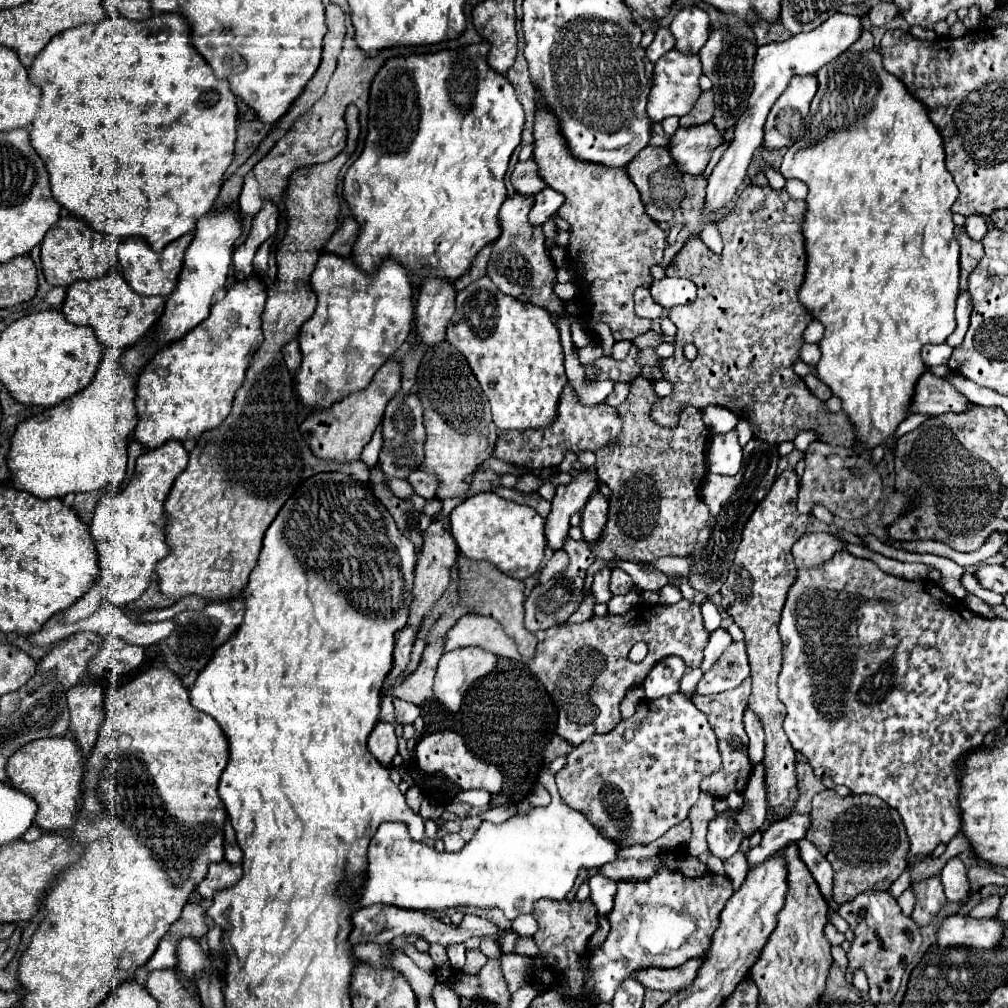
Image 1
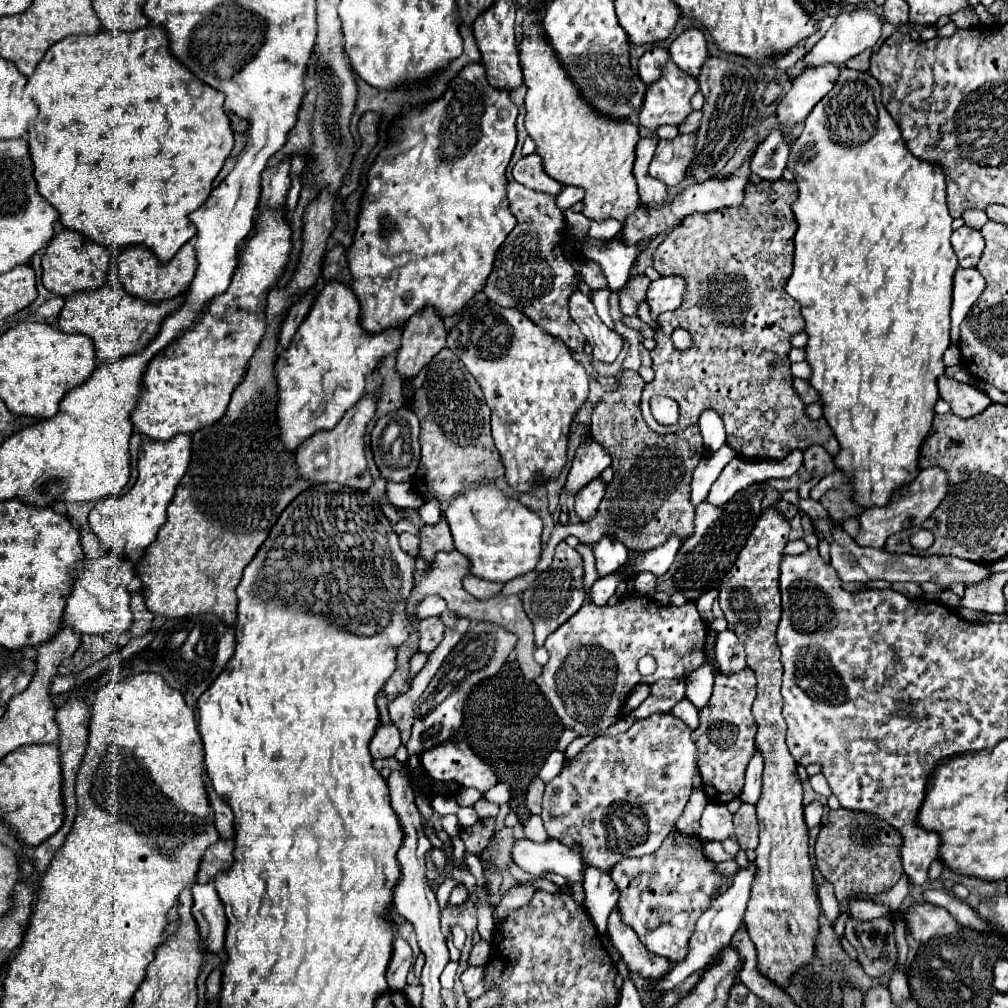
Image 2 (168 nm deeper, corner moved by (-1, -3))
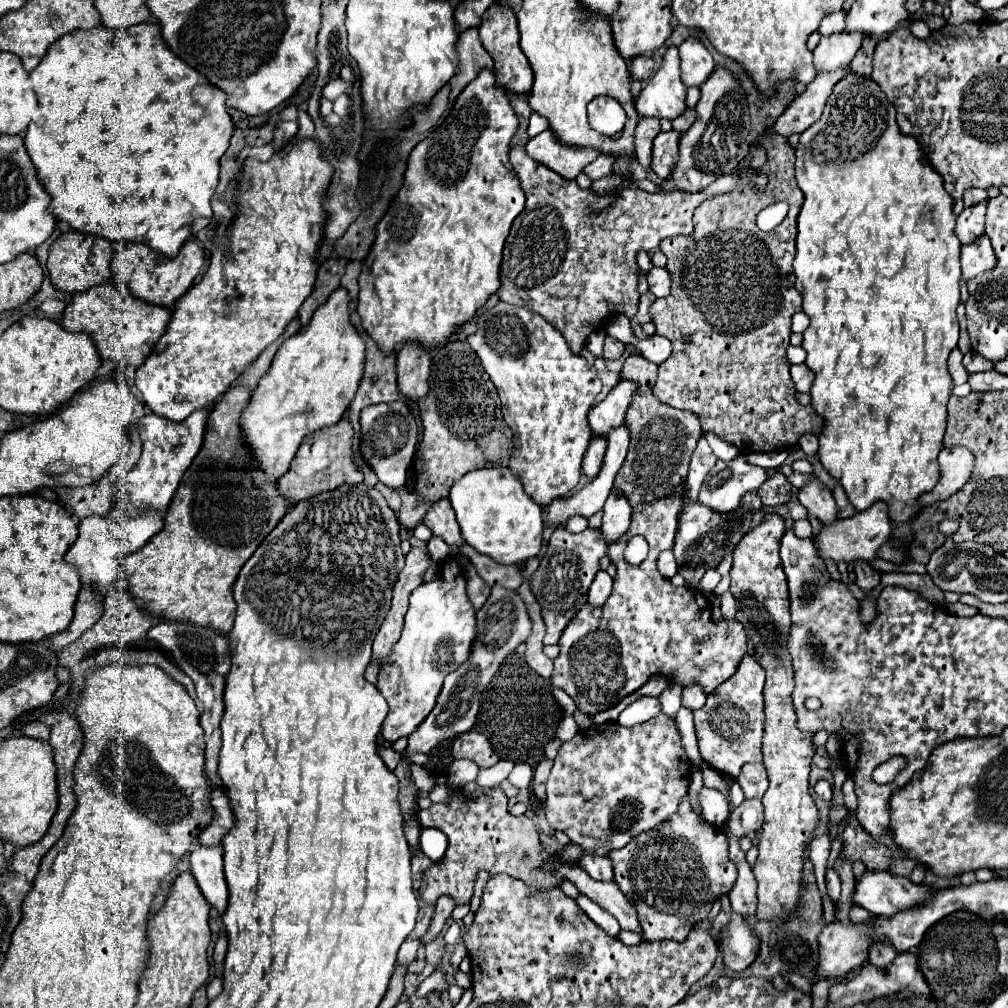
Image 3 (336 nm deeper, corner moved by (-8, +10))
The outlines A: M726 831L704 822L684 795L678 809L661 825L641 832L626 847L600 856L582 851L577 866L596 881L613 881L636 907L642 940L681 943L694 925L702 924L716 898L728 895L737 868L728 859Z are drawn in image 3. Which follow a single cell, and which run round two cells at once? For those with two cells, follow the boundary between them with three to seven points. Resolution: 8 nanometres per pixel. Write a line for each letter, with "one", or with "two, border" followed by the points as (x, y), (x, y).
A: two, border (608, 855), (607, 857), (611, 861), (613, 871), (613, 881)

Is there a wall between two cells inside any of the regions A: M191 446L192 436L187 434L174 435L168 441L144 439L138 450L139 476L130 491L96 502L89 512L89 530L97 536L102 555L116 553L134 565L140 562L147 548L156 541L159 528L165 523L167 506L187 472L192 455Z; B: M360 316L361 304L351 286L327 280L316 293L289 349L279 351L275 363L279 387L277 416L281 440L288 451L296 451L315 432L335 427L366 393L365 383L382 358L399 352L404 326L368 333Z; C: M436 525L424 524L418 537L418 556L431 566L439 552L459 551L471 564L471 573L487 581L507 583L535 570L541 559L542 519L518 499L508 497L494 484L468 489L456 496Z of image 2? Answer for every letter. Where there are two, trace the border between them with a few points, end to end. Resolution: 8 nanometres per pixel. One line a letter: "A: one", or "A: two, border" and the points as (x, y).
A: one
B: one
C: two, border (444, 518), (450, 534), (455, 549)

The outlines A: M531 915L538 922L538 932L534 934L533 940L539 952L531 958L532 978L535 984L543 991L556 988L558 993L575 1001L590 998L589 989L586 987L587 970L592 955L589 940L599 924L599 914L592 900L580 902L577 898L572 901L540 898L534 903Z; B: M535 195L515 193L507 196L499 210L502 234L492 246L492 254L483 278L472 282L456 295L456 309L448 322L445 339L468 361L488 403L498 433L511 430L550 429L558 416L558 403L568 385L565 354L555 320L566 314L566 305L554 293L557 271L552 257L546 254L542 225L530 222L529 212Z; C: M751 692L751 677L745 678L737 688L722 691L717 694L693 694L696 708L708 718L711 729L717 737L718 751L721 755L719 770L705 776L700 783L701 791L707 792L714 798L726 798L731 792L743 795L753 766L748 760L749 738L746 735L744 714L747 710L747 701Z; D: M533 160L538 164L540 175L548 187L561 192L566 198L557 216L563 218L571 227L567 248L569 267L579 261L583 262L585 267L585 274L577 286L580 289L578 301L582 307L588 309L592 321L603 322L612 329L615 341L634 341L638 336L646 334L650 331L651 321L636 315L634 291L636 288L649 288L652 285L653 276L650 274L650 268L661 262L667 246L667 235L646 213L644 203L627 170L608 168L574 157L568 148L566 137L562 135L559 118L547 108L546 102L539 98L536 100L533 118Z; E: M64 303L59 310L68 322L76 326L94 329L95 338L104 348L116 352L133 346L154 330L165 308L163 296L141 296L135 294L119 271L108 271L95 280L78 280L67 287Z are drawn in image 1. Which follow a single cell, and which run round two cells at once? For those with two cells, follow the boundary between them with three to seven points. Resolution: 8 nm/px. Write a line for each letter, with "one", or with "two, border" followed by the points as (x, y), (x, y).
A: one
B: two, border (487, 276), (503, 293), (542, 307), (555, 319)
C: one
D: one
E: one

